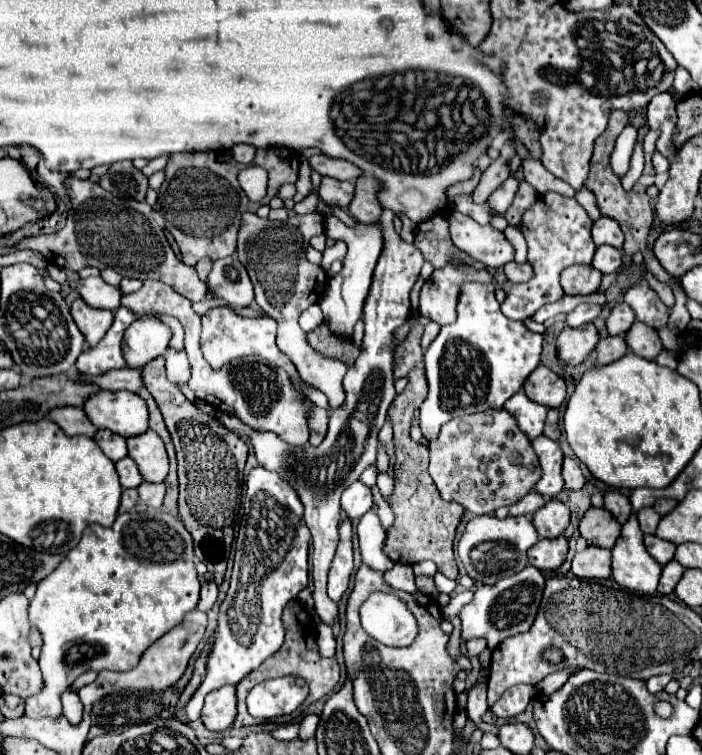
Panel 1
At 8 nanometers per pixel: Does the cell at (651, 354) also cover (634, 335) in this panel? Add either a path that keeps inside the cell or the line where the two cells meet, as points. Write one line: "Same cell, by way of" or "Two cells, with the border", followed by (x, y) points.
Same cell, by way of (651, 348)

